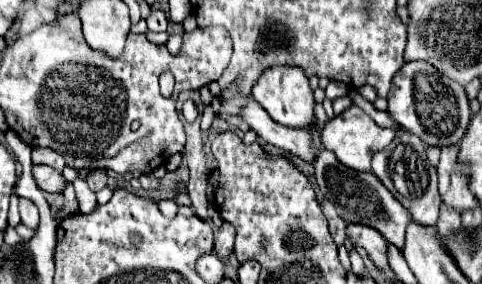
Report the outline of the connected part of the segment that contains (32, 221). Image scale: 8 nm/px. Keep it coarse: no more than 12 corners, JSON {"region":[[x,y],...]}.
{"region":[[19,199],[23,225],[39,227],[39,211],[33,201]]}

